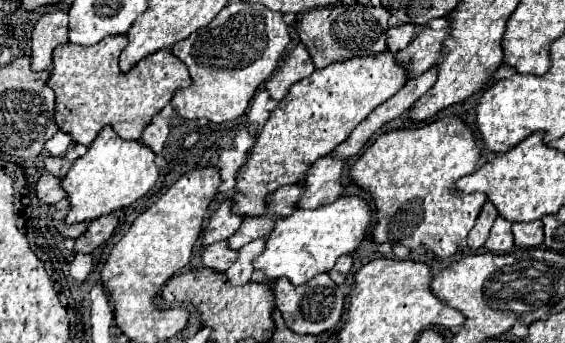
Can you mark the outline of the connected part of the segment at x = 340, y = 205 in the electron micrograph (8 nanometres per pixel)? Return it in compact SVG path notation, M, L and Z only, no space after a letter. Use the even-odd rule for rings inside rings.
M342 196L316 210L298 208L278 220L276 228L266 238L266 250L254 260L254 266L264 270L270 280L286 276L294 284L304 284L322 272L330 272L342 254L352 254L372 232L374 214L372 204L360 196Z

